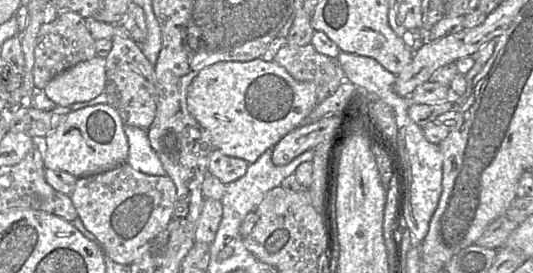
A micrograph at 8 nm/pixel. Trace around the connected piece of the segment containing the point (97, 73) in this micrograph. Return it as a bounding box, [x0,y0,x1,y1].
[43,56,105,108]

